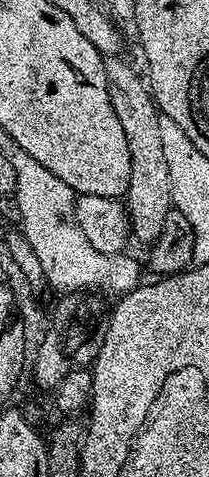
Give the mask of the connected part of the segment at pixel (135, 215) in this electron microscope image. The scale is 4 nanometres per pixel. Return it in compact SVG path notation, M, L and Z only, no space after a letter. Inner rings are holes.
M105 58L104 72L108 78L110 105L114 105L114 113L118 113L118 122L122 125L122 133L126 133L126 145L130 149L130 185L126 196L128 225L135 235L149 241L152 235L162 233L164 222L173 208L170 169L166 169L166 157L162 157L162 140L158 130L161 112L156 100L142 75L121 59Z

